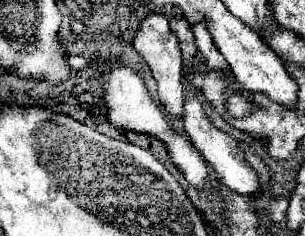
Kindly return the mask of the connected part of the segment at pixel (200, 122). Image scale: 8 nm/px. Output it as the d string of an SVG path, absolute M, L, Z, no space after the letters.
M194 90L194 94L190 94L184 102L184 118L182 118L182 126L186 130L186 134L190 136L192 144L202 152L202 156L214 166L216 174L222 178L222 182L240 192L240 194L254 194L258 192L258 180L256 180L256 174L250 170L250 166L246 166L244 158L242 158L242 152L238 148L238 142L230 136L230 134L224 134L220 130L216 130L210 122L210 118L206 118L206 112L204 112L204 106L200 102L200 96L202 92L200 90Z

